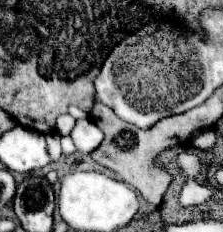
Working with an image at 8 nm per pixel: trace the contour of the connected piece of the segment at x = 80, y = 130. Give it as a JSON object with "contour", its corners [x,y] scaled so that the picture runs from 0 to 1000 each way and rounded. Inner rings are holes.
{"contour":[[[381,509],[345,522],[318,599],[354,659],[408,664],[453,621],[466,582],[404,509]]]}

